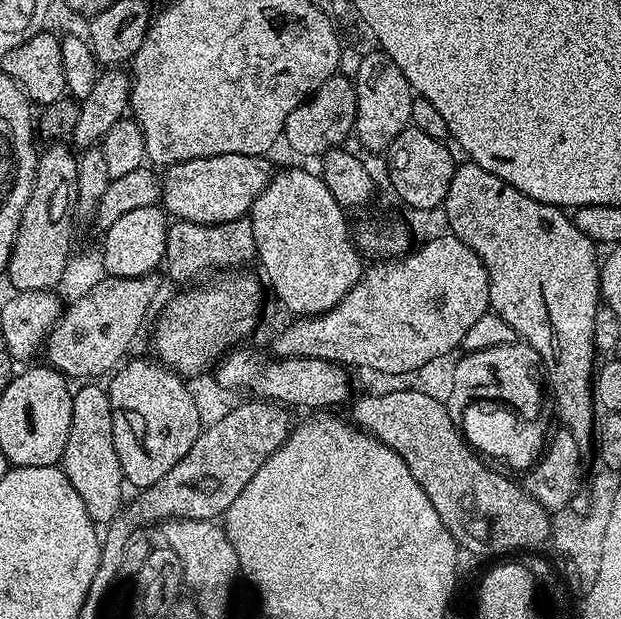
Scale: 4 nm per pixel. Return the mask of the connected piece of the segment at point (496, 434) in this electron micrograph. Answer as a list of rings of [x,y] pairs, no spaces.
[[[450,382],[448,390],[444,403],[450,412],[450,418],[456,421],[457,427],[469,445],[483,457],[496,458],[521,472],[529,469],[539,459],[548,436],[546,424],[542,421],[544,414],[542,392],[536,395],[536,410],[532,410],[532,414],[525,415],[520,406],[512,406],[512,402],[504,402],[504,398],[488,398],[488,394],[472,394],[472,386],[460,386],[460,382]]]

